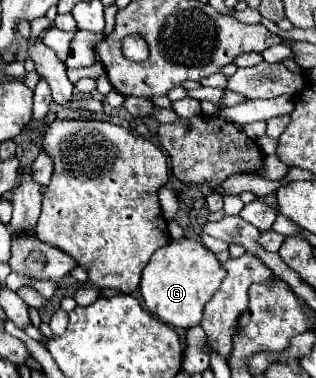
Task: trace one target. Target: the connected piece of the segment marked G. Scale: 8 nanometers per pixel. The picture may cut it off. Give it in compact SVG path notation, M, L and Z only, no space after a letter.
M169 239L169 245L157 249L141 275L141 295L145 299L145 307L161 321L171 327L189 329L199 325L203 319L203 309L215 291L221 287L227 271L221 261L211 253L205 245L195 239Z

